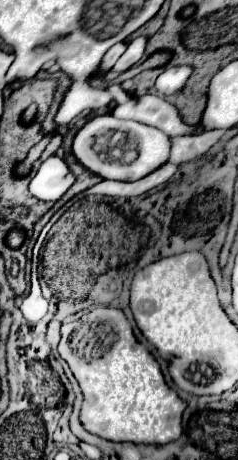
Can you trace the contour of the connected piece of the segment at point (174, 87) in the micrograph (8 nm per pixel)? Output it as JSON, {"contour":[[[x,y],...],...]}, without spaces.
{"contour":[[[183,65],[183,67],[171,67],[171,69],[165,69],[159,77],[157,77],[157,83],[155,83],[155,89],[157,93],[169,97],[169,95],[179,95],[185,91],[187,87],[187,81],[193,73],[193,67],[189,65]]]}

